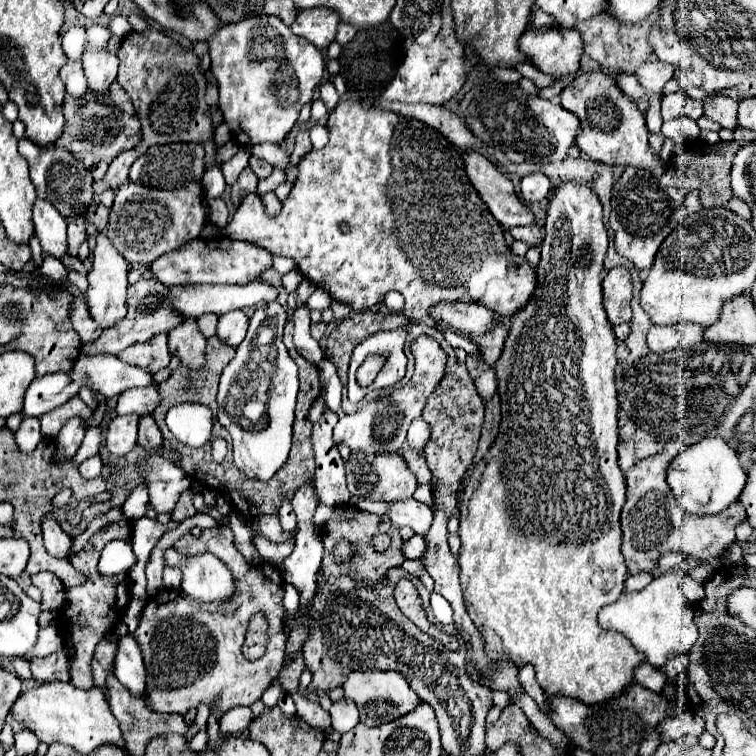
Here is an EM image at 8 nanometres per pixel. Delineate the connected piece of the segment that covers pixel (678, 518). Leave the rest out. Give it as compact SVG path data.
M663 452L649 456L635 464L627 474L627 502L621 512L623 526L623 556L631 574L651 572L655 562L665 552L681 552L685 556L707 562L709 566L721 566L721 554L735 540L735 526L747 518L741 502L733 502L729 510L713 516L693 516L685 512L669 488L665 476L671 458Z

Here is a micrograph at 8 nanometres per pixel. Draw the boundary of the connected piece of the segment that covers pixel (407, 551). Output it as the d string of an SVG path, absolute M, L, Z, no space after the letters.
M415 534L413 538L409 538L407 542L403 542L403 556L409 560L419 560L421 554L425 554L425 540L423 536Z

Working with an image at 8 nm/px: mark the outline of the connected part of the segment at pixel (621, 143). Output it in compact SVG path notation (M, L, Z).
M601 70L581 72L571 84L567 84L561 92L561 106L579 118L581 134L577 136L577 146L589 160L623 168L643 168L657 178L665 172L665 162L649 152L645 116L633 108L629 98L623 96L615 86L615 80L605 76Z

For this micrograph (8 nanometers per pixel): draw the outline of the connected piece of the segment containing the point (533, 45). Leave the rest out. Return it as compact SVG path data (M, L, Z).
M529 28L521 36L521 50L543 74L555 78L577 74L583 56L581 34L573 28Z

